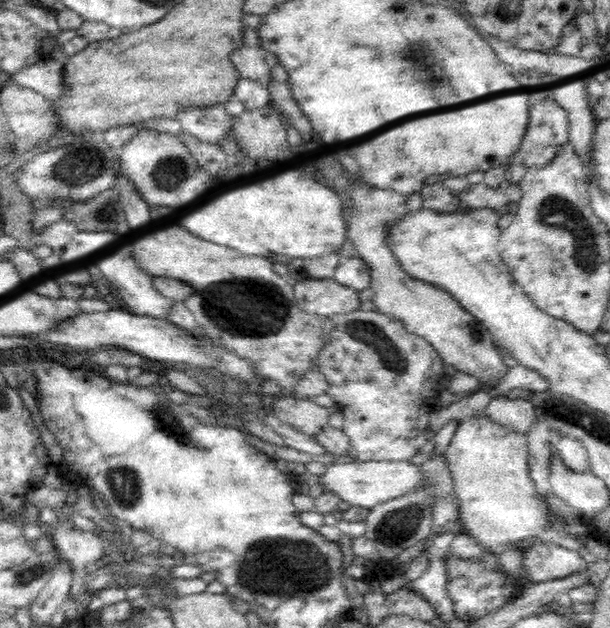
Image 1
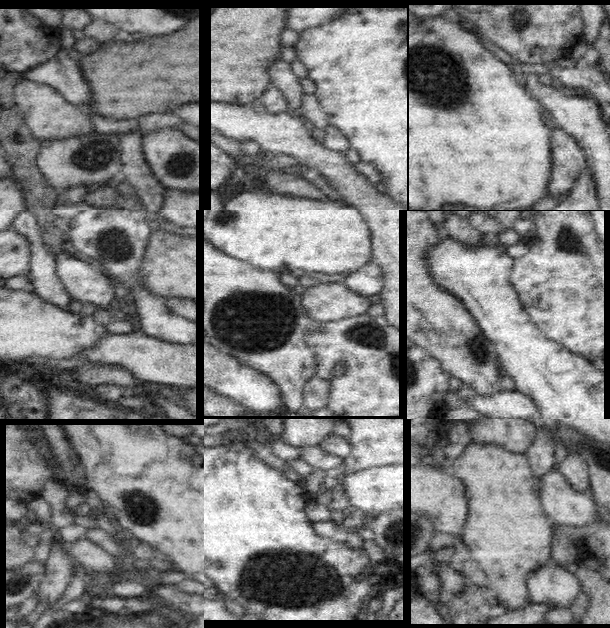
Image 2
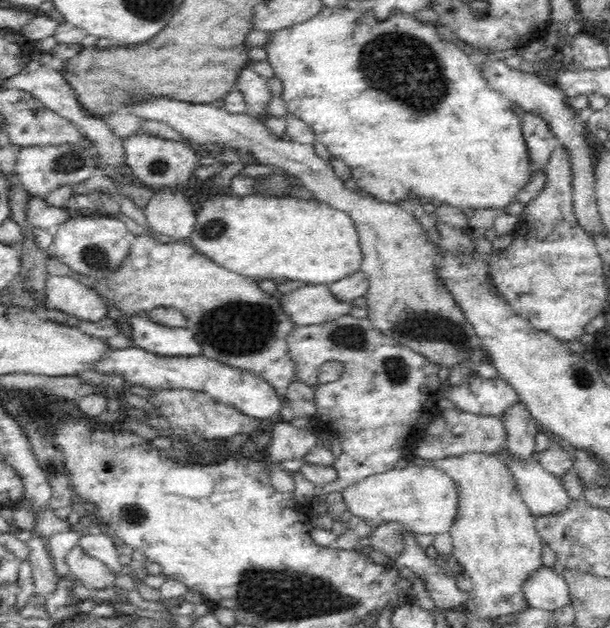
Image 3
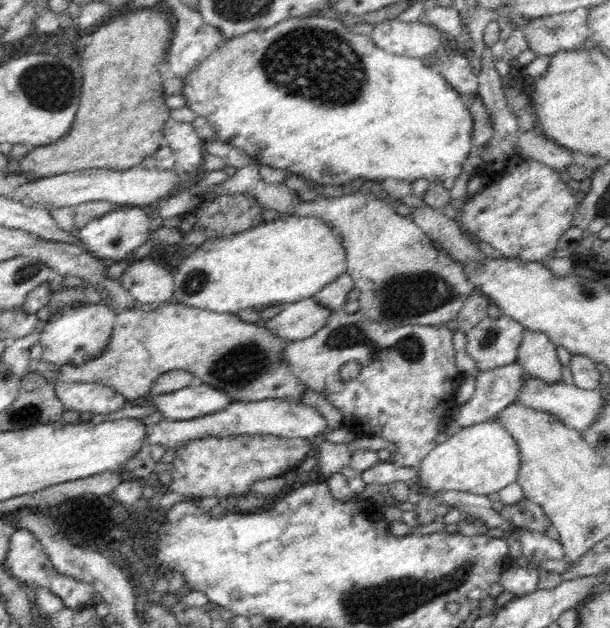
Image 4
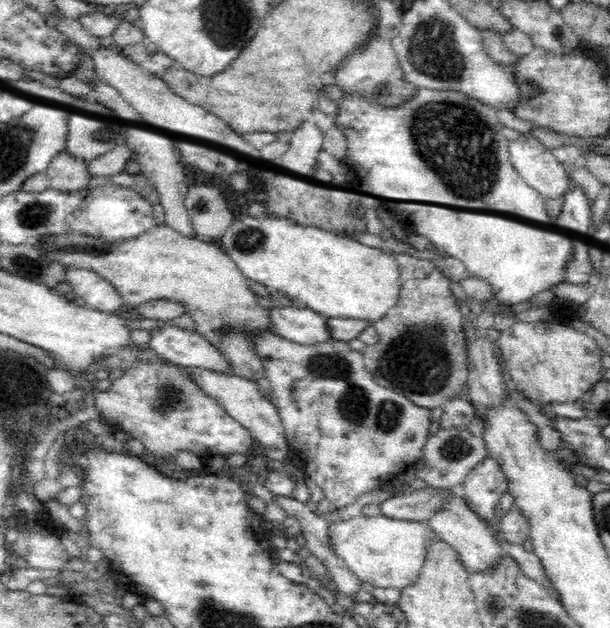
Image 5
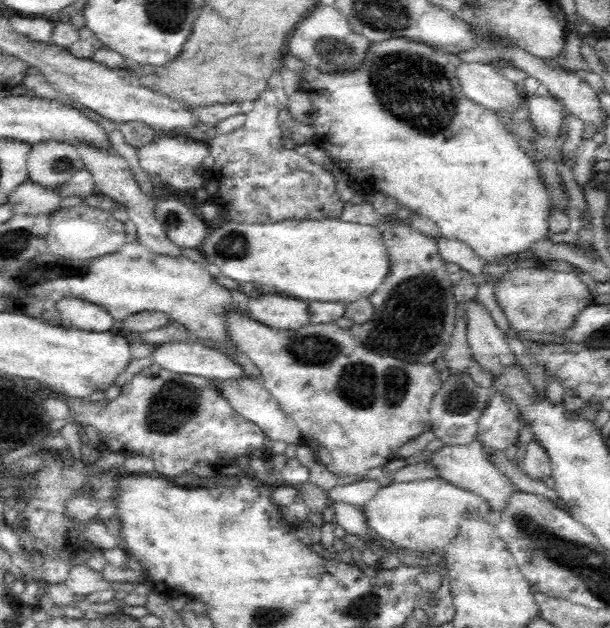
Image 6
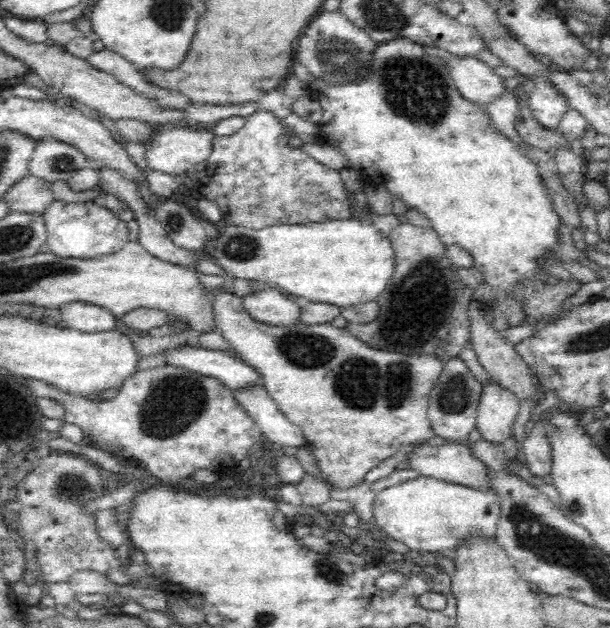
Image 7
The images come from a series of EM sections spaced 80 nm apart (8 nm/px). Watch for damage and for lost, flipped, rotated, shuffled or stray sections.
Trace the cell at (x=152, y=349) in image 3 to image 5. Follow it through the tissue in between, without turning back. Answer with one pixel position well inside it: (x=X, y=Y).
(x=186, y=348)

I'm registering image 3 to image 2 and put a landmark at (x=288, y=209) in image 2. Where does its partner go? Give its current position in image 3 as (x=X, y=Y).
(x=255, y=207)

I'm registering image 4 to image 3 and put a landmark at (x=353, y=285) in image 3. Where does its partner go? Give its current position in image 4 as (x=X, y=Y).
(x=339, y=285)

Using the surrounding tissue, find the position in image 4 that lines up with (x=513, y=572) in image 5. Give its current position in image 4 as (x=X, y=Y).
(x=603, y=403)

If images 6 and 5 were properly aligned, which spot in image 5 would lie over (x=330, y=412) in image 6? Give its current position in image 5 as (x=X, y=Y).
(x=323, y=430)

